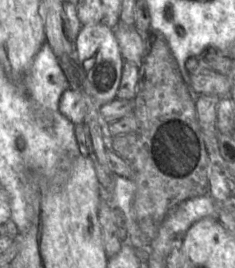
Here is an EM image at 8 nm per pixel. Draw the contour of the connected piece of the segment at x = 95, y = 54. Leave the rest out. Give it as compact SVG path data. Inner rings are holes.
M105 22L83 25L76 38L75 49L81 89L65 90L60 97L59 111L76 125L84 122L90 108L100 109L104 103L117 97L125 60L113 29Z

